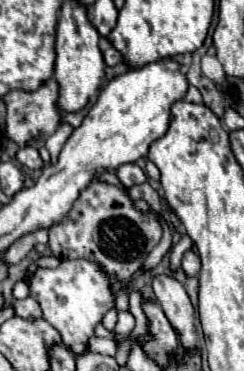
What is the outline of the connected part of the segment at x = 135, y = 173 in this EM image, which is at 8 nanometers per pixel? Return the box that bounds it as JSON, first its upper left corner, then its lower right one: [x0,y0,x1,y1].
[116,164,146,188]

